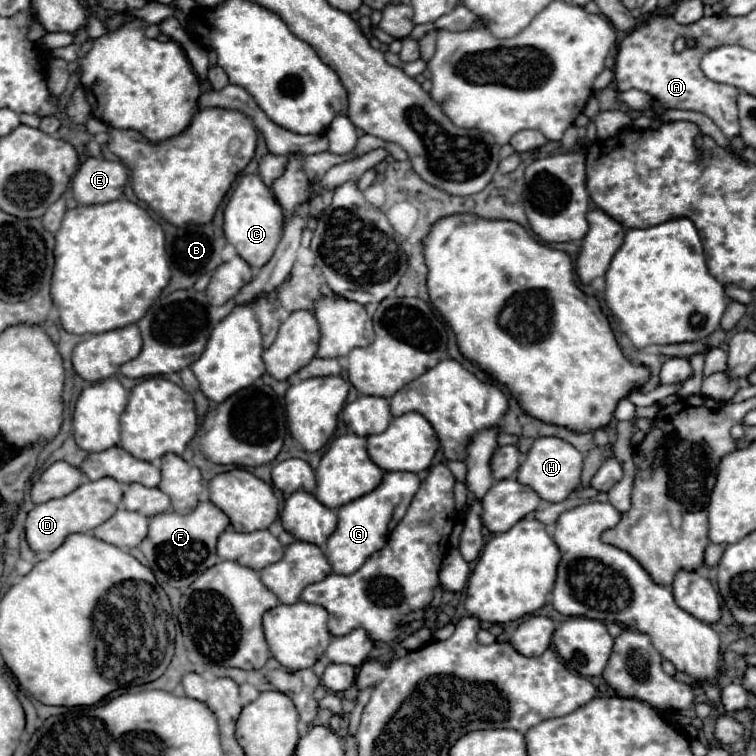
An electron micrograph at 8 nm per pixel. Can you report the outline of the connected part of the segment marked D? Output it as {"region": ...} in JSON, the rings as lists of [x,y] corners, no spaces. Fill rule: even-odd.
{"region":[[[101,478],[95,482],[85,482],[79,488],[75,488],[71,494],[63,496],[63,498],[55,498],[49,500],[45,504],[37,504],[25,520],[25,534],[27,534],[27,542],[31,546],[31,550],[45,554],[45,552],[53,552],[57,550],[63,540],[69,534],[75,532],[91,532],[93,528],[97,528],[99,524],[103,524],[105,520],[109,520],[115,510],[119,508],[123,498],[123,490],[121,484],[113,478]]]}

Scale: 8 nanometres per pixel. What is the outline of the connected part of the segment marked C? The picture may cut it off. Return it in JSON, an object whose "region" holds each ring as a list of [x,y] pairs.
{"region":[[[245,174],[225,206],[223,232],[237,254],[251,266],[265,266],[283,234],[283,210],[259,174]]]}

